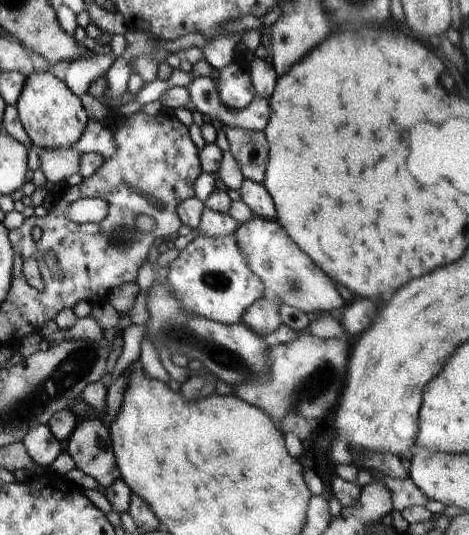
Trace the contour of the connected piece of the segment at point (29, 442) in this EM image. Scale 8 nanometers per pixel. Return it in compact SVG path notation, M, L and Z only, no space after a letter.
M48 425L32 428L22 440L28 455L41 468L47 468L61 454L61 444L53 436Z

